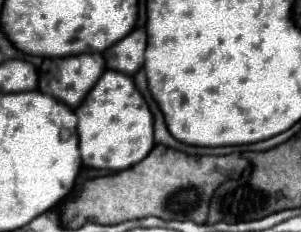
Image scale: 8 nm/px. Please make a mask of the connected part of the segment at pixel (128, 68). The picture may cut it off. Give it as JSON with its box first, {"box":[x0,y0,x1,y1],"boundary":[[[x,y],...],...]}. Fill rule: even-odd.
{"box":[102,28,146,76],"boundary":[[[136,28],[126,38],[116,42],[110,50],[106,50],[102,56],[106,60],[108,70],[134,76],[144,64],[144,50],[146,50],[146,30]]]}

